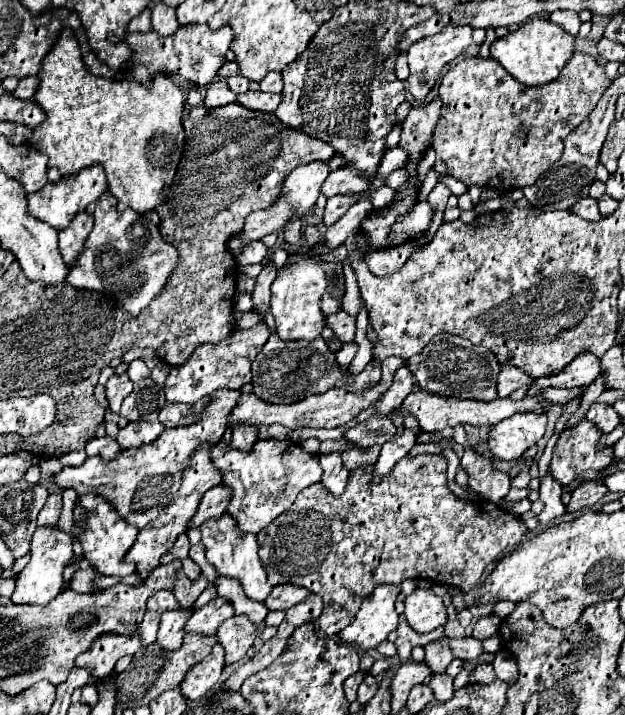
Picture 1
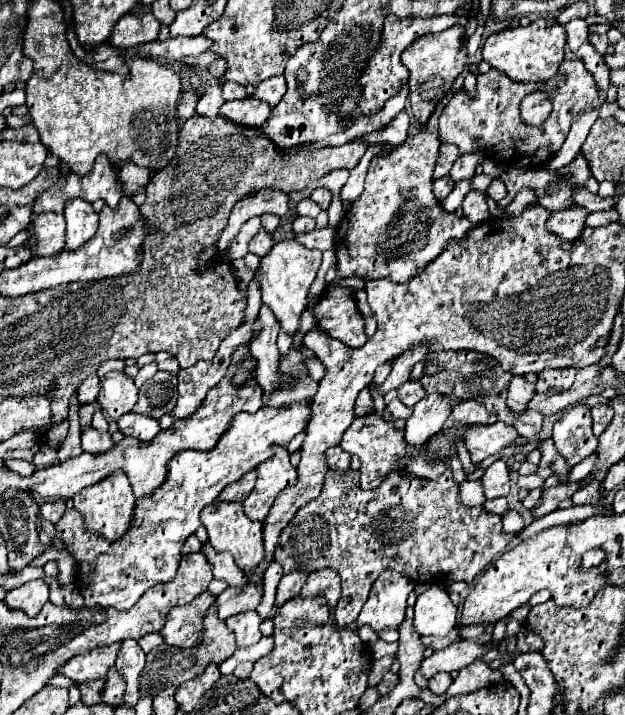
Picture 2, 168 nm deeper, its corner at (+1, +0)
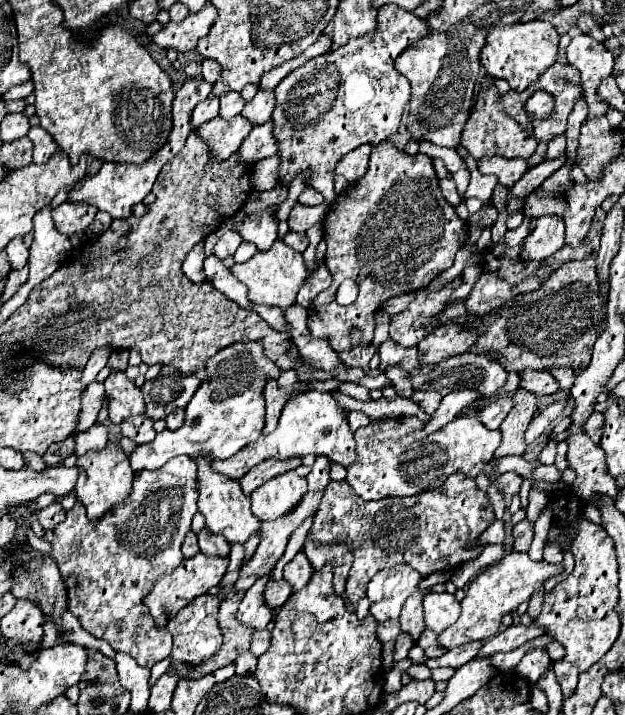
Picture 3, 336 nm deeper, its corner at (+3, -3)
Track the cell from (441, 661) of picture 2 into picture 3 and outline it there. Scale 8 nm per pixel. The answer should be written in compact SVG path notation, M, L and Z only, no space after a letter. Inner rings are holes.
M531 623L529 627L525 627L525 625L511 625L511 627L507 627L505 631L501 631L501 633L497 633L493 639L489 639L489 641L485 641L485 647L479 651L479 657L491 657L491 655L495 655L495 653L499 653L499 651L511 651L511 649L517 649L517 647L521 647L525 641L531 641L531 639L535 639L535 637L541 637L541 635L545 635L547 631L545 631L545 627L543 625L535 625L535 623Z

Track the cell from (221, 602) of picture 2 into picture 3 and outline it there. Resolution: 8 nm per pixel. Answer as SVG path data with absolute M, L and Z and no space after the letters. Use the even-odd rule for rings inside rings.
M281 579L281 581L269 581L267 583L265 599L267 599L267 603L271 607L275 607L275 609L283 607L291 595L293 595L293 587L285 579Z

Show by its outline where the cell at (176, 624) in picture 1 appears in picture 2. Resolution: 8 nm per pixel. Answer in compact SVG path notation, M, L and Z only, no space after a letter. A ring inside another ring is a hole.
M203 592L191 604L183 608L171 608L171 612L167 614L167 622L159 630L165 644L177 648L191 648L199 644L203 630L201 620L213 602L215 598L209 592Z

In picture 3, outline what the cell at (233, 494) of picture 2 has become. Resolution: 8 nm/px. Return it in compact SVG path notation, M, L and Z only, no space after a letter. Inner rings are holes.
M293 457L293 459L267 459L263 463L259 463L257 467L253 467L243 479L241 479L241 487L247 495L251 495L253 489L257 489L259 485L263 485L265 481L281 475L281 473L287 473L291 469L297 469L301 465L301 459L299 457Z

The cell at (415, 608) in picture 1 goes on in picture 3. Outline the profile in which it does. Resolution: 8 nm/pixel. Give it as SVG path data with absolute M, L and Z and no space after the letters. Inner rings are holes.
M429 593L423 601L423 611L427 629L441 633L459 619L461 605L451 593Z

